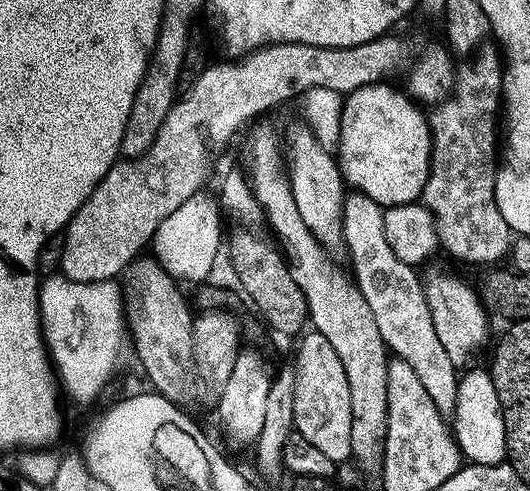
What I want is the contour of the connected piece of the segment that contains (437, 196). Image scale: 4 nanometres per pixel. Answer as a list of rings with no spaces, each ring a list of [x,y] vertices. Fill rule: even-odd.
[[[483,47],[481,51],[473,57],[475,58],[471,64],[466,64],[457,69],[456,79],[453,91],[441,103],[433,105],[432,112],[428,116],[428,171],[426,173],[426,185],[422,188],[420,197],[421,203],[425,204],[426,209],[434,215],[434,222],[438,226],[438,238],[443,249],[447,248],[452,255],[458,260],[467,260],[470,264],[486,264],[482,266],[490,266],[507,255],[510,251],[512,243],[512,233],[508,222],[504,222],[504,214],[500,214],[500,210],[496,206],[496,190],[494,189],[494,179],[498,176],[498,166],[500,163],[500,136],[494,133],[494,123],[500,120],[500,105],[503,103],[502,98],[502,74],[503,69],[500,67],[500,56],[493,47]]]

